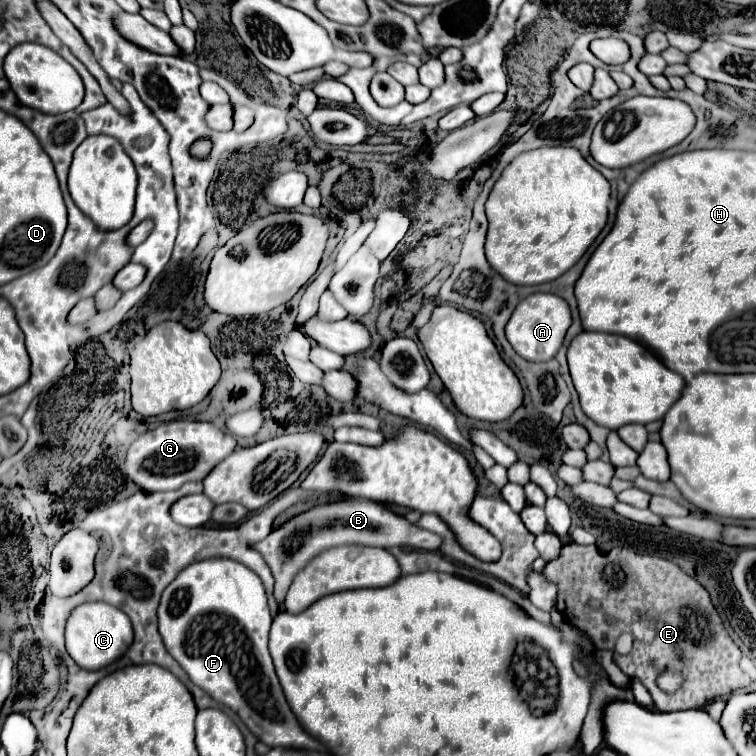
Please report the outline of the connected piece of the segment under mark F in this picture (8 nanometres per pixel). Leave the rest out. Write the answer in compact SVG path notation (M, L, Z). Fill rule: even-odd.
M205 558L189 564L183 568L177 578L163 590L159 610L159 634L165 642L167 652L181 664L181 668L189 674L189 678L203 688L211 698L217 702L229 706L239 714L239 718L245 722L245 726L267 746L283 746L283 748L303 748L303 750L319 750L329 752L325 744L309 736L295 714L291 712L283 688L277 680L267 638L269 638L269 626L271 616L267 608L267 596L265 588L261 584L261 578L245 568L241 562L235 562L231 558Z

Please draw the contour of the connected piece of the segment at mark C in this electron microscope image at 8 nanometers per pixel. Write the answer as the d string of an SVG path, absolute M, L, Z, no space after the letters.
M85 602L71 610L65 624L65 648L69 656L85 670L99 670L125 654L133 642L133 628L129 616L105 602Z

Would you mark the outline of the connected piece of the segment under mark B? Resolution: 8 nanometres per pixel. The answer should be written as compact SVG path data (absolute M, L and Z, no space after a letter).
M349 498L345 502L315 506L287 524L283 524L279 530L273 530L261 544L261 554L265 556L267 564L273 570L275 576L275 600L277 604L283 604L287 588L293 580L293 576L317 554L321 554L327 548L341 546L341 544L361 544L361 546L379 546L379 548L391 548L391 546L413 546L419 550L433 550L437 552L443 544L441 536L413 528L405 518L389 512L379 502L373 500L361 500L361 498Z

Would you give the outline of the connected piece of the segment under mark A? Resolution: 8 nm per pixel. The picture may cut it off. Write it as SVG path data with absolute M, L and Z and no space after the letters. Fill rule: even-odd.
M531 294L519 302L511 320L505 326L505 332L507 340L521 358L529 362L547 362L561 348L569 326L571 326L571 312L563 298L555 294Z

